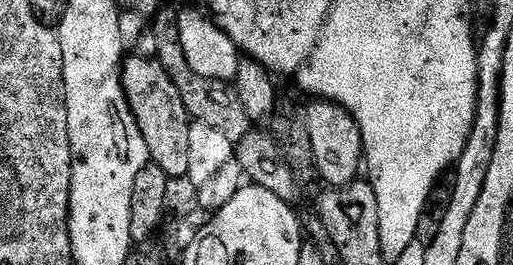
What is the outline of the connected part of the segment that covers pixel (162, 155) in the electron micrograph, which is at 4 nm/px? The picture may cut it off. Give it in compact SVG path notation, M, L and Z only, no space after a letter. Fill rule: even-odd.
M128 55L123 61L123 89L129 102L129 110L145 138L150 163L165 170L168 181L189 177L189 130L192 118L181 102L181 90L173 86L173 78L157 58L141 58Z

